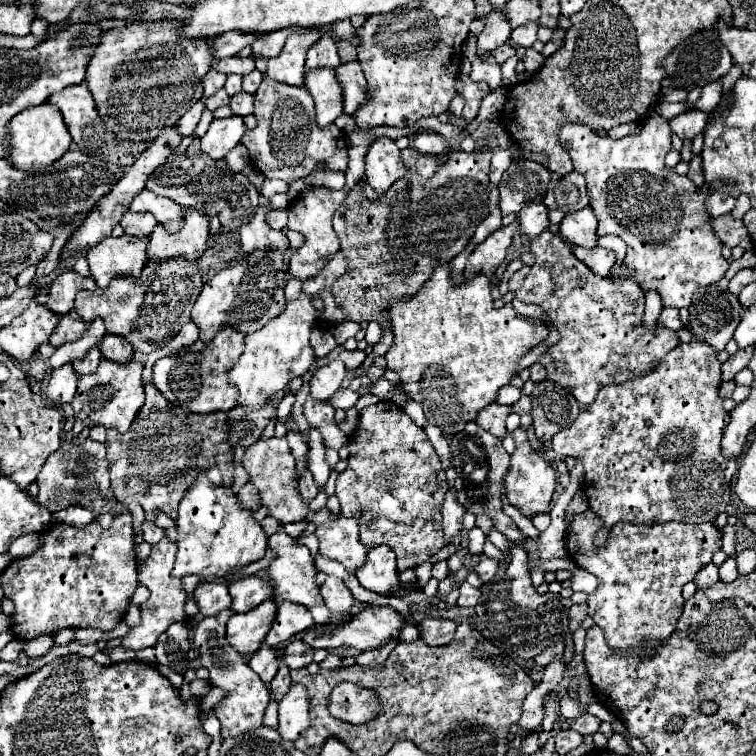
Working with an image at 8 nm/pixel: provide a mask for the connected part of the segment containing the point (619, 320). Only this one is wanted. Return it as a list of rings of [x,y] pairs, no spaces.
[[[543,230],[537,238],[533,238],[529,248],[535,256],[535,264],[531,266],[531,272],[523,280],[521,288],[515,290],[515,298],[525,304],[539,304],[549,314],[555,330],[559,332],[559,342],[549,346],[537,362],[543,364],[543,368],[547,370],[549,380],[565,386],[581,404],[593,402],[597,390],[605,384],[625,382],[637,374],[649,372],[669,350],[673,350],[673,346],[679,344],[679,338],[673,330],[659,326],[655,330],[649,330],[643,326],[641,316],[645,296],[633,278],[611,280],[593,276],[593,272],[575,258],[569,244],[563,242],[559,234],[553,234],[549,230]]]

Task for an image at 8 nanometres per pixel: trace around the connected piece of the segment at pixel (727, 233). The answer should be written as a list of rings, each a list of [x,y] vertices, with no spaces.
[[[729,214],[719,216],[719,218],[713,218],[713,228],[715,228],[719,240],[723,244],[727,244],[729,248],[741,246],[743,250],[753,250],[753,242],[741,220],[733,220]]]

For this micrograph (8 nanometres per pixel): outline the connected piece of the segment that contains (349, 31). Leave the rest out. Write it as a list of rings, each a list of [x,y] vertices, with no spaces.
[[[339,20],[333,24],[333,32],[337,38],[345,38],[345,40],[351,40],[353,46],[357,46],[357,34],[355,34],[355,28],[351,26],[349,20]]]

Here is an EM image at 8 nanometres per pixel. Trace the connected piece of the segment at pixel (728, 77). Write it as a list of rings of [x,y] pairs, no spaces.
[[[733,64],[731,66],[731,70],[721,78],[721,84],[723,84],[723,90],[725,92],[729,92],[731,88],[733,88],[733,84],[735,84],[735,80],[741,76],[741,68],[739,68],[739,64]]]

